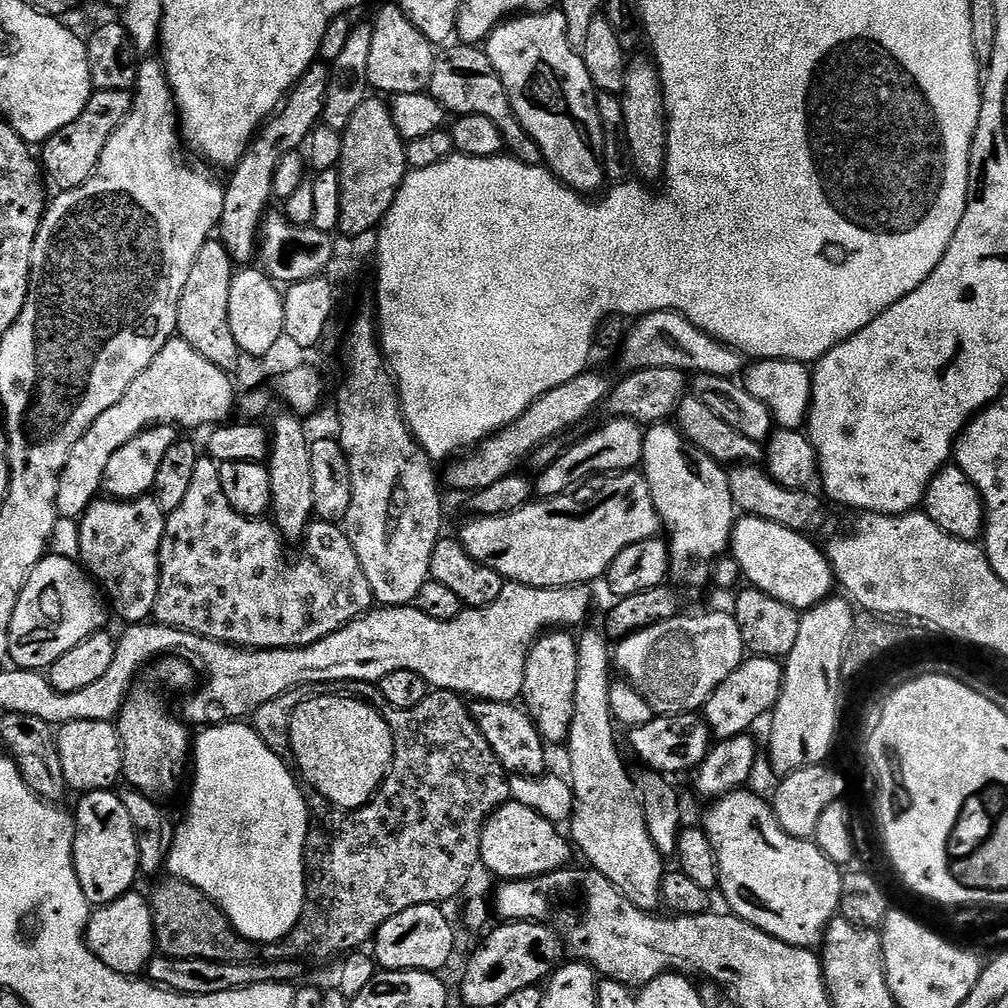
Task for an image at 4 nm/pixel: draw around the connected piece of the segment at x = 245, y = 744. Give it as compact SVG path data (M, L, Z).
M220 722L215 726L203 729L200 737L195 737L194 747L190 752L190 780L192 776L192 793L188 796L188 809L176 828L176 833L171 833L168 845L168 859L166 861L166 872L169 877L185 880L190 886L202 890L206 898L210 898L227 918L233 930L243 938L250 940L257 946L274 944L284 939L294 930L300 915L304 909L304 847L307 842L307 830L309 822L309 801L304 801L305 789L298 783L293 769L284 765L284 756L275 752L259 737L255 729L244 722Z

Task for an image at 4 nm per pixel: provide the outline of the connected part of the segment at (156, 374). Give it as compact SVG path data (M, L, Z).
M173 338L162 346L158 358L130 382L130 390L106 410L74 442L74 450L70 450L70 458L66 458L66 466L58 482L58 498L56 499L56 515L65 520L76 520L83 516L92 501L101 495L106 466L110 466L110 458L130 442L138 434L148 428L160 425L183 428L211 429L229 419L228 416L238 404L238 392L232 389L233 377L223 372L214 362L202 358L198 350L193 350L185 340Z

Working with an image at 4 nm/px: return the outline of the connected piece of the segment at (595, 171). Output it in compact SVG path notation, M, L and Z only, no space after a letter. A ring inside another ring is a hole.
M562 10L517 14L499 24L487 38L488 61L494 66L498 78L508 95L510 106L518 122L534 138L542 150L544 164L549 172L575 192L589 194L606 184L604 175L604 131L600 125L596 97L598 89L592 84L590 70L586 70L583 55L573 48L566 34L566 14Z

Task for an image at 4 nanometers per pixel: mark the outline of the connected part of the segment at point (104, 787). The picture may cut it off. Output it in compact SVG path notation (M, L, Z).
M103 720L59 725L56 745L64 780L73 793L106 792L115 789L116 783L121 783L124 775L124 751L120 730L115 723Z

